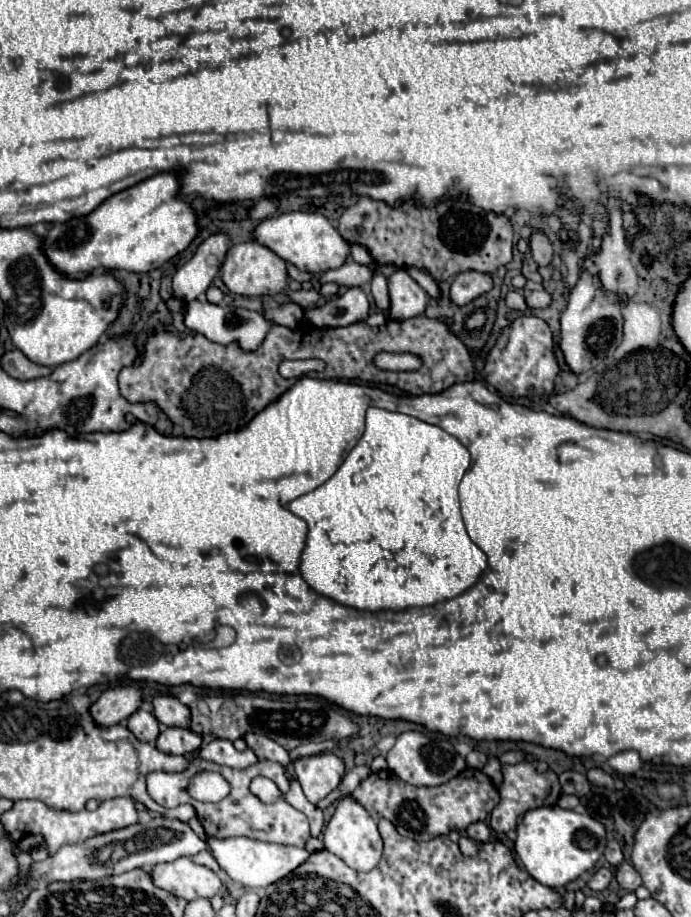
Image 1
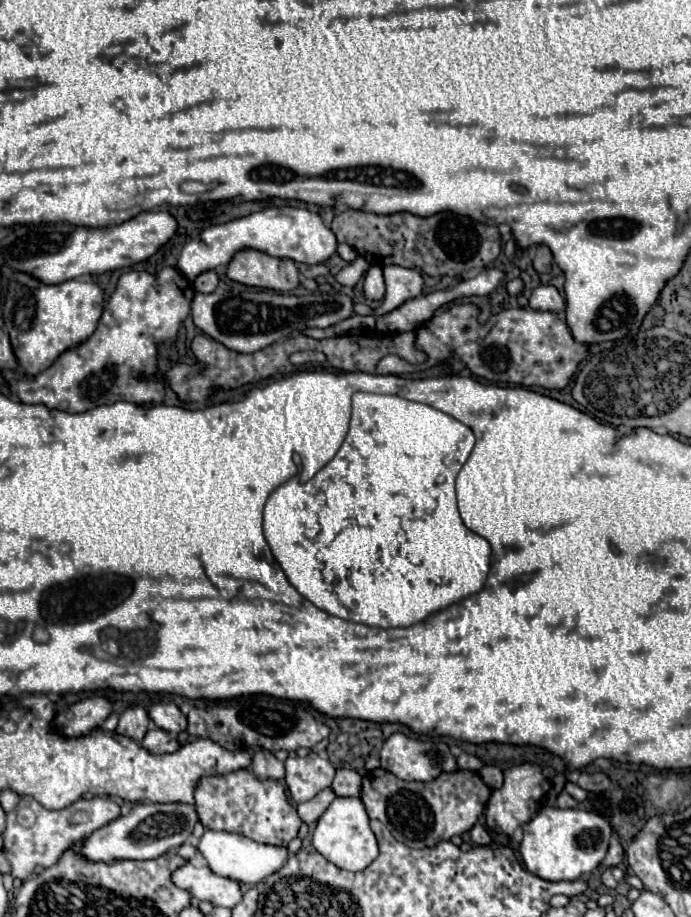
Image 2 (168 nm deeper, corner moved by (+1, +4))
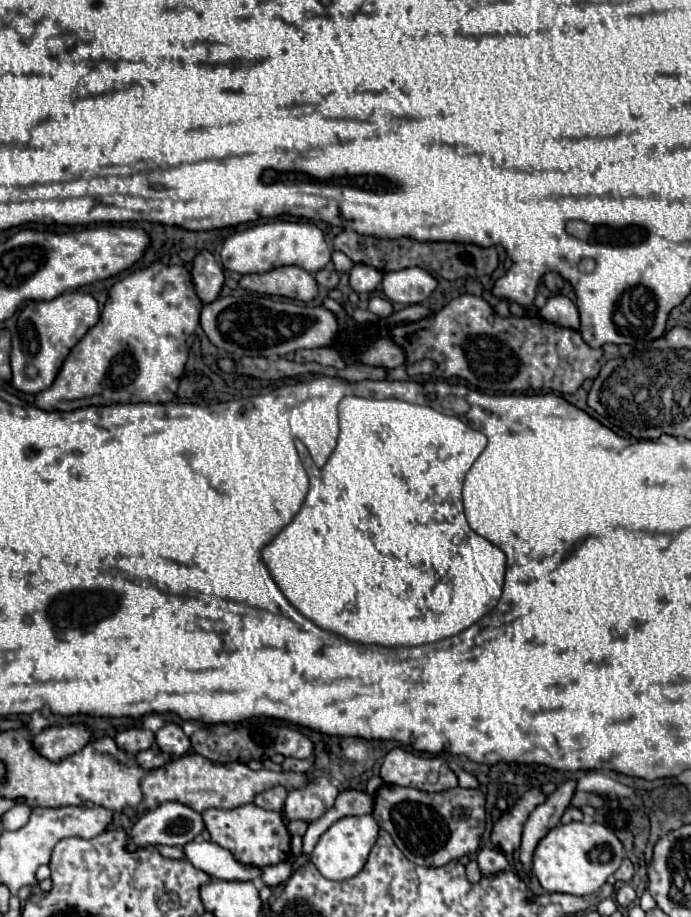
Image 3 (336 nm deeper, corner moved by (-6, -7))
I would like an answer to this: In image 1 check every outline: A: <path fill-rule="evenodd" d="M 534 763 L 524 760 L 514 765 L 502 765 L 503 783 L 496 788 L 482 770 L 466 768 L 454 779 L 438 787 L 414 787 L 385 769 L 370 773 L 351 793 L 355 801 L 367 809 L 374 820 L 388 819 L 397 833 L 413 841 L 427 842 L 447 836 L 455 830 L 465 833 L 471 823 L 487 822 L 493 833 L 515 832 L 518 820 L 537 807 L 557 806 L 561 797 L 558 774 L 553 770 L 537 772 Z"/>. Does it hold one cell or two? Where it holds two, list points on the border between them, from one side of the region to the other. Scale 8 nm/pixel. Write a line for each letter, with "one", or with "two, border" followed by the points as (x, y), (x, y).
A: two, border (498, 788), (499, 800), (490, 811), (487, 821)

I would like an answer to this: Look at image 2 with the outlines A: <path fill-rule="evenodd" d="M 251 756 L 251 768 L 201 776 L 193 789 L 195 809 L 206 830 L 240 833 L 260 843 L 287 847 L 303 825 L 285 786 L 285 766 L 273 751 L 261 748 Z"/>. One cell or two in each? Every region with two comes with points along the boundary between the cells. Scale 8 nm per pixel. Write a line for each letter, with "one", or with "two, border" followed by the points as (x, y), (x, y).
A: two, border (251, 768), (259, 778), (270, 777), (283, 781)

